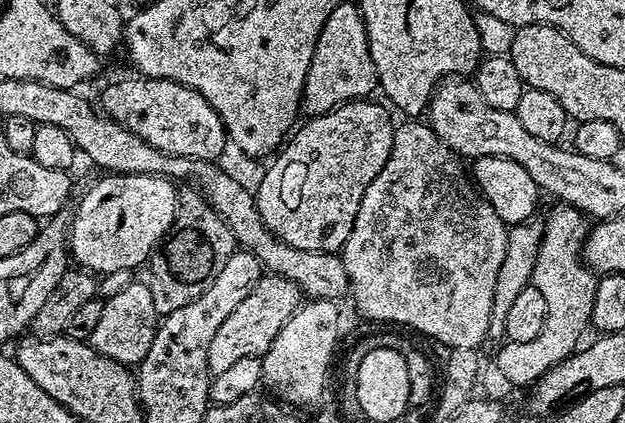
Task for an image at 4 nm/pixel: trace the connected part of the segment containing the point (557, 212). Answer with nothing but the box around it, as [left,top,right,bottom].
[495,203,597,389]

